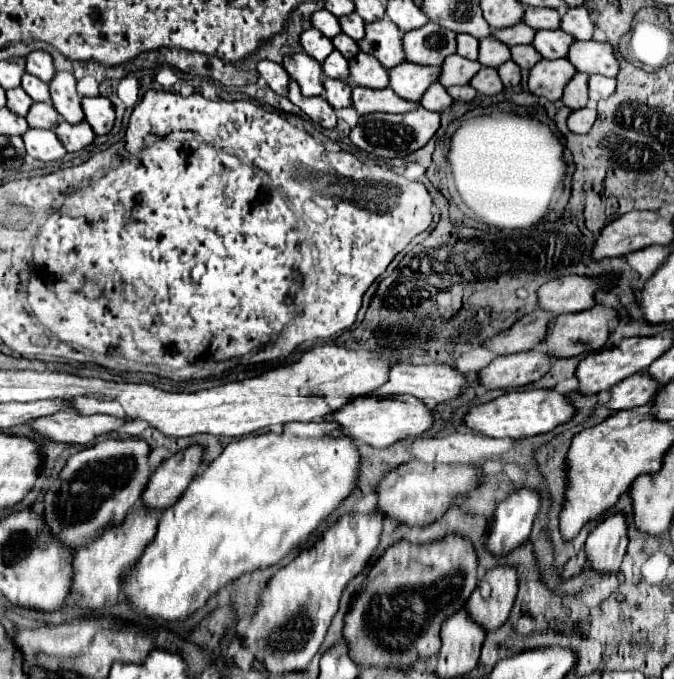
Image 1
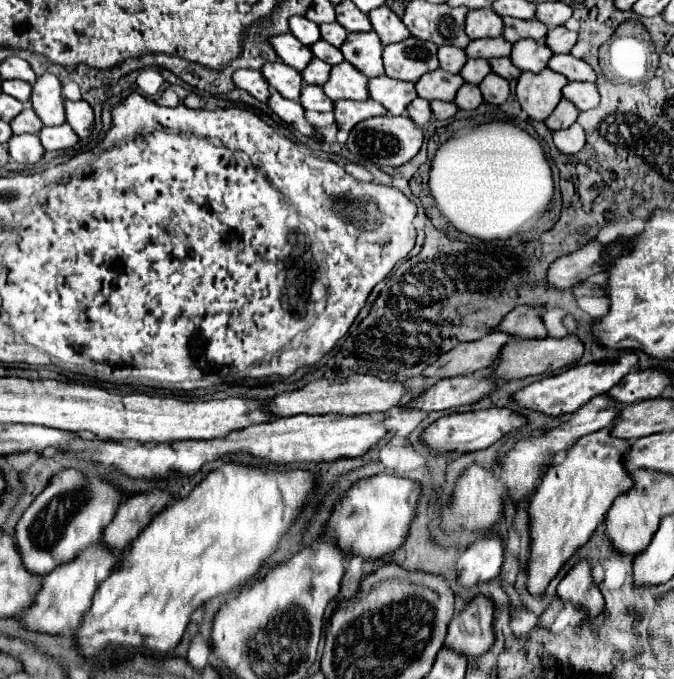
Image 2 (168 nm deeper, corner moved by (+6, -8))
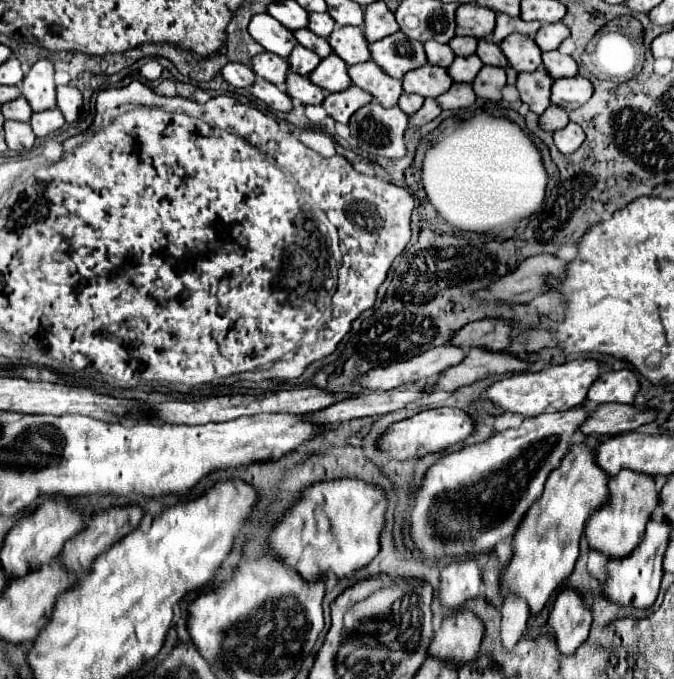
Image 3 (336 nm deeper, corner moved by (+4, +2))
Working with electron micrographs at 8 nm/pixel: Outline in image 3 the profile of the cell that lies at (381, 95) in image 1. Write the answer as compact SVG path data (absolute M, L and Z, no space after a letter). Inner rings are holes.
M352 85L346 91L340 93L328 93L322 107L326 109L326 113L338 121L338 123L348 123L348 119L366 103L370 103L372 97L370 93L366 93L364 89L358 89L356 85Z

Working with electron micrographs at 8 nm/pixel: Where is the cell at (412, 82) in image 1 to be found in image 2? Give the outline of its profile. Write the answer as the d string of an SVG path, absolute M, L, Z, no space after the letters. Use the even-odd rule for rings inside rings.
M378 75L368 79L368 95L370 99L384 105L390 115L402 115L406 111L406 105L416 99L416 89L414 83L400 83L398 79Z

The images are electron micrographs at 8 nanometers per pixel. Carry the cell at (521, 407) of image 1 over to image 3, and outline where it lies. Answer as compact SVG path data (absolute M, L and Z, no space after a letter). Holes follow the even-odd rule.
M438 407L438 409L426 409L416 413L410 419L394 423L386 435L380 441L380 447L394 459L410 459L410 457L424 457L426 453L438 453L444 451L466 437L474 435L474 419L456 407Z

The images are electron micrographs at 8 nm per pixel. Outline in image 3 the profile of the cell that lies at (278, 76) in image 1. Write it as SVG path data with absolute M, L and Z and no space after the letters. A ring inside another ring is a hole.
M228 63L222 69L222 77L234 87L250 87L256 81L256 75L252 73L252 69L244 63Z

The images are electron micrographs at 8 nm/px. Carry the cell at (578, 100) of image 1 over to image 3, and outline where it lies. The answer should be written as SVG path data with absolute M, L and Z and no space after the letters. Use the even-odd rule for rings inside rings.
M550 105L542 115L540 115L540 127L544 131L556 131L562 129L568 123L568 113L564 109L558 109L558 105Z

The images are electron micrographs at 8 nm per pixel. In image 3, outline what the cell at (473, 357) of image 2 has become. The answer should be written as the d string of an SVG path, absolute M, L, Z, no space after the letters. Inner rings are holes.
M446 343L442 347L434 347L426 353L420 353L408 361L392 363L384 369L372 369L370 373L362 375L358 383L368 389L394 389L398 385L414 381L426 383L432 375L440 375L450 365L458 365L458 361L466 357L466 353L468 349L458 349L456 345Z

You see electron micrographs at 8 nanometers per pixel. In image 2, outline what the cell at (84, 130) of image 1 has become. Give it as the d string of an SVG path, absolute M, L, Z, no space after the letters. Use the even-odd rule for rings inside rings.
M66 123L56 125L56 127L42 127L38 137L40 137L40 143L46 151L68 149L68 147L74 147L78 141L78 135Z

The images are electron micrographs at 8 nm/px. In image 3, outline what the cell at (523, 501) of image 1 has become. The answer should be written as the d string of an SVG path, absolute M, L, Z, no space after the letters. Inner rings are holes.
M476 559L454 561L440 571L440 601L448 607L460 607L482 589L482 567Z

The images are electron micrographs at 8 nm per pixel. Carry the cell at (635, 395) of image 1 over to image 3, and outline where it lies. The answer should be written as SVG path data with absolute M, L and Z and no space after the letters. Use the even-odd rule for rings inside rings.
M588 401L568 411L530 417L516 429L494 433L484 443L462 447L460 451L446 453L442 459L438 459L428 469L424 483L418 491L416 505L408 517L416 547L430 559L492 551L492 547L496 547L498 541L502 541L514 531L514 527L522 521L524 513L528 511L528 507L542 495L548 473L556 469L562 457L568 453L570 437L578 431L578 425L586 421L586 415L590 415Z

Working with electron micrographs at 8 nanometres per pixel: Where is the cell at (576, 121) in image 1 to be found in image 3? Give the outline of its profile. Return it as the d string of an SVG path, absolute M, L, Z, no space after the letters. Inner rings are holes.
M568 123L564 129L554 131L554 145L560 153L574 153L584 141L584 131L576 123Z

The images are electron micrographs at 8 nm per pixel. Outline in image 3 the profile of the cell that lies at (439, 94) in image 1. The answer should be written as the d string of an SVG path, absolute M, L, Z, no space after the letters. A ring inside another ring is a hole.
M402 93L400 101L398 101L398 107L408 113L408 115L414 115L424 103L424 97L422 95L414 95L414 93Z

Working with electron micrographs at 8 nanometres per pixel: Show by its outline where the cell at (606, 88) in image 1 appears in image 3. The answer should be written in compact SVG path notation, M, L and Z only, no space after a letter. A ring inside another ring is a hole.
M562 77L558 81L554 81L554 87L552 87L552 103L554 105L566 105L562 109L566 111L572 111L572 109L578 109L580 105L584 105L594 93L594 87L592 83L586 79L586 77Z

